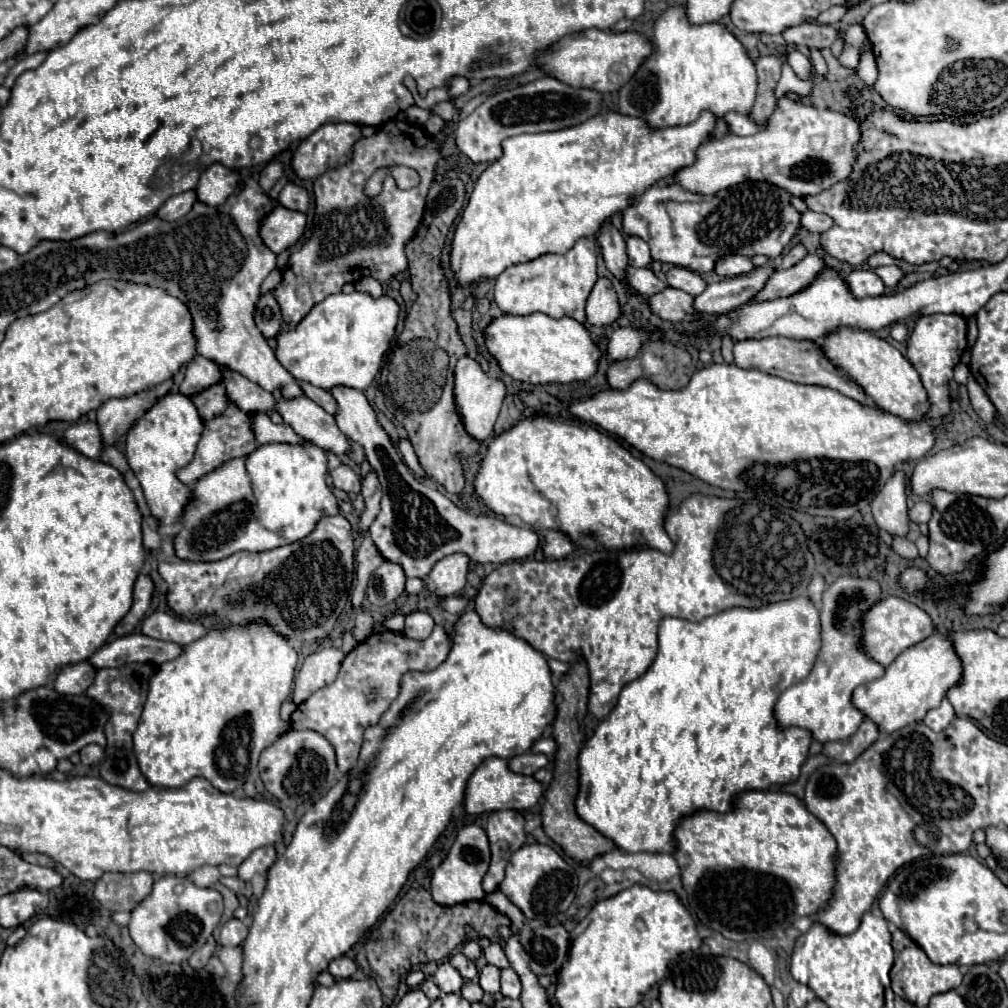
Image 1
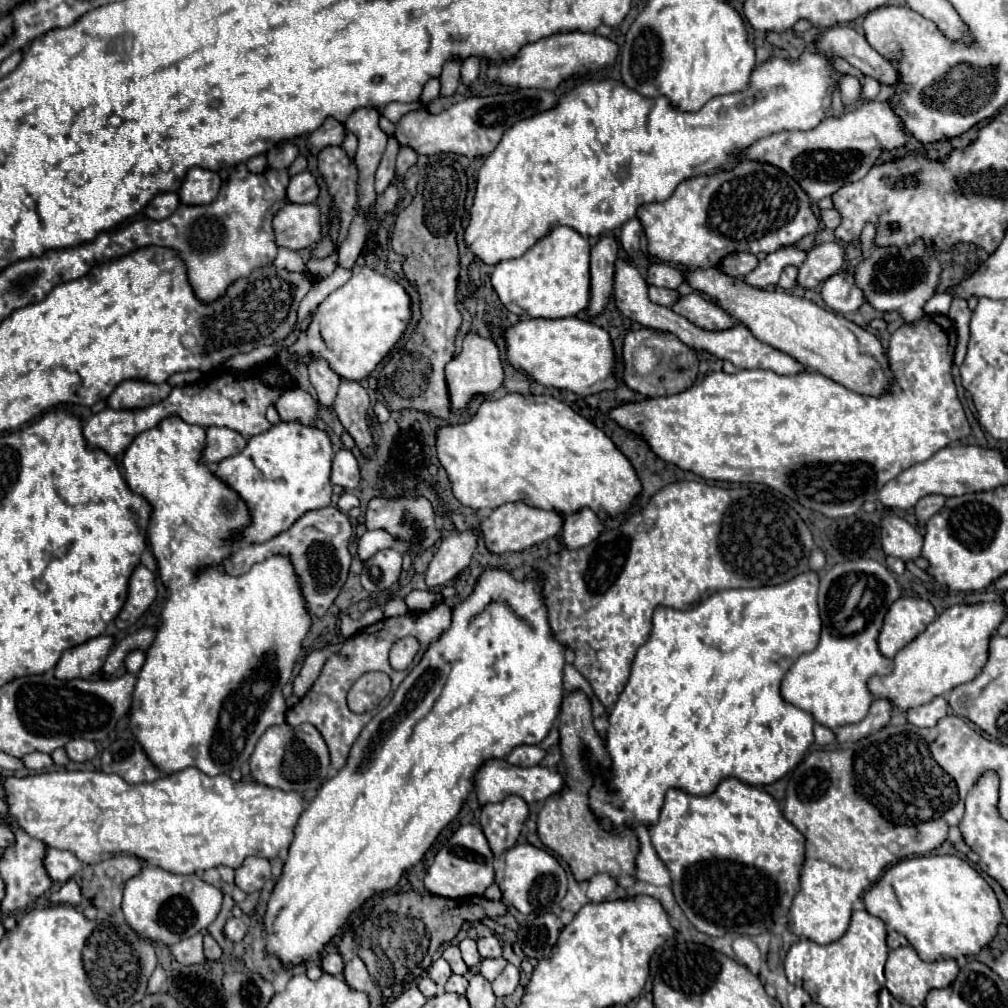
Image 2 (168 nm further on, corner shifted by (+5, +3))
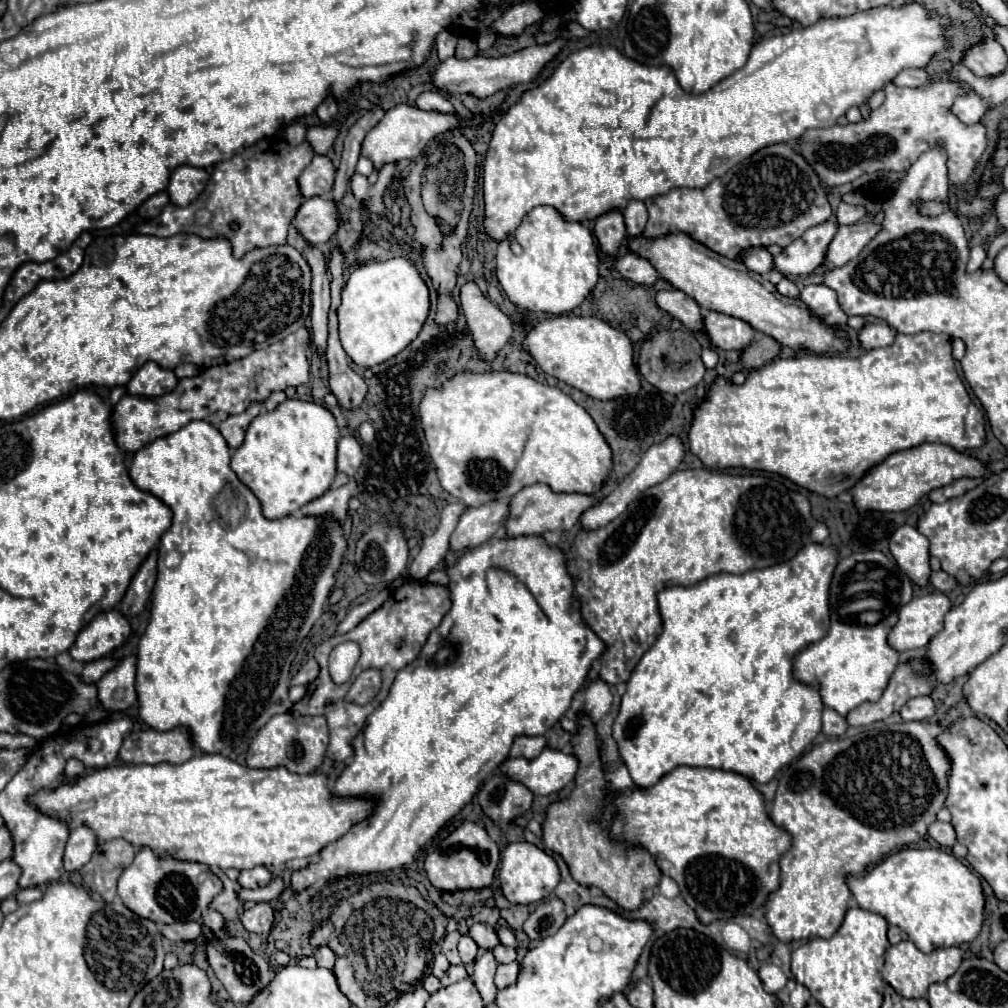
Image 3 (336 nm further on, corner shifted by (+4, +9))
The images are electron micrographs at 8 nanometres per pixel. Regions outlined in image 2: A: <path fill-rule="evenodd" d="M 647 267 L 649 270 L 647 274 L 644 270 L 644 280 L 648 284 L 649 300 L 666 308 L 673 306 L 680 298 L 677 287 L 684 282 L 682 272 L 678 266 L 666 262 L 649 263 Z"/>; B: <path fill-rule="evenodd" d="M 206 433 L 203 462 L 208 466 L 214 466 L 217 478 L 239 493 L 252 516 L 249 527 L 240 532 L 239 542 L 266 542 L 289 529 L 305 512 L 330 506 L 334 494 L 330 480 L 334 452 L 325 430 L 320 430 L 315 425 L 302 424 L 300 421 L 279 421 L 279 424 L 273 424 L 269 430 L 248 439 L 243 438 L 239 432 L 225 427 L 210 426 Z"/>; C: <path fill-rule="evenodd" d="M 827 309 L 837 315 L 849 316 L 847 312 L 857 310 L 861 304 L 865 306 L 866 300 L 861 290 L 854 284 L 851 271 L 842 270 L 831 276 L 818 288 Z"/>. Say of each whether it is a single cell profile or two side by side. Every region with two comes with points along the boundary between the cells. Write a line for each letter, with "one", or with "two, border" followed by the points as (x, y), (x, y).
A: two, border (648, 285), (662, 286), (676, 289)
B: two, border (246, 439), (246, 444), (242, 450), (229, 457), (225, 457), (214, 466)
C: one

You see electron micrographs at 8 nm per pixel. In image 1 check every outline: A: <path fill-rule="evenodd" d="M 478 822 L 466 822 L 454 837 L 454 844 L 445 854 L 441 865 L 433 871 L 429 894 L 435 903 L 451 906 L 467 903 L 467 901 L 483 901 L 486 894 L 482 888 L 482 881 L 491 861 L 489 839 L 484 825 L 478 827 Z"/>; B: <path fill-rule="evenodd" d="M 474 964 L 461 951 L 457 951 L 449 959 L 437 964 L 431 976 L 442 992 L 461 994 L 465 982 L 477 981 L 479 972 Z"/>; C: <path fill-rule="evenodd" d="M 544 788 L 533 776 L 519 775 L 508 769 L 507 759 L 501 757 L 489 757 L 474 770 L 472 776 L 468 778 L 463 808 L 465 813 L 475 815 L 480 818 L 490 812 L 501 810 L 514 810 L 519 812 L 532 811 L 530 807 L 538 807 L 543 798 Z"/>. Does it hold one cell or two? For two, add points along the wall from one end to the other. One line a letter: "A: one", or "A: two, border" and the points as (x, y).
A: one
B: two, border (448, 959), (457, 970), (465, 981)
C: one

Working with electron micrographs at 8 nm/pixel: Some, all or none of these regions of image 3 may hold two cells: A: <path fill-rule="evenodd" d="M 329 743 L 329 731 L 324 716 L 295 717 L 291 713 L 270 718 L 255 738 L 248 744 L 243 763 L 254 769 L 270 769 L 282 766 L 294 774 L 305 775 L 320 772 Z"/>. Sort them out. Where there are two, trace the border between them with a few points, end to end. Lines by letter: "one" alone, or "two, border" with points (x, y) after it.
A: one

